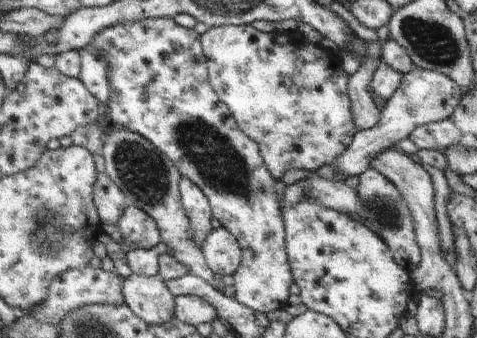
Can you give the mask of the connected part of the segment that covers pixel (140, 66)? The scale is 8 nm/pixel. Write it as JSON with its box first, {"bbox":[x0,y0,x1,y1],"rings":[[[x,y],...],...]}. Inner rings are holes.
{"bbox":[94,17,296,313],"rings":[[[164,17],[164,19],[146,19],[140,23],[126,23],[126,25],[114,25],[108,27],[104,33],[100,33],[100,37],[94,41],[96,47],[104,47],[108,51],[108,63],[110,65],[110,73],[112,73],[112,101],[110,101],[110,123],[112,125],[120,125],[126,129],[132,129],[134,133],[146,137],[152,145],[156,145],[156,149],[160,149],[160,153],[164,153],[180,171],[180,175],[184,179],[190,179],[196,187],[200,187],[200,191],[208,197],[212,209],[214,209],[214,217],[216,221],[222,223],[224,229],[228,229],[228,233],[232,233],[232,237],[236,237],[236,241],[240,243],[240,247],[244,247],[244,263],[240,265],[240,269],[236,271],[236,301],[242,303],[248,309],[254,311],[262,311],[262,313],[270,313],[270,311],[284,311],[288,307],[288,297],[290,297],[290,287],[292,283],[296,283],[296,275],[292,271],[292,263],[288,259],[288,233],[286,233],[286,223],[284,223],[284,207],[282,205],[282,197],[276,195],[276,177],[272,175],[272,171],[268,171],[266,163],[264,163],[264,155],[260,153],[260,147],[256,141],[252,141],[242,129],[240,123],[236,123],[236,117],[232,115],[232,111],[228,109],[228,105],[220,99],[220,95],[212,89],[210,83],[210,75],[208,75],[208,57],[204,55],[204,43],[202,43],[202,35],[198,35],[194,29],[186,29],[174,23],[174,19]]]}

